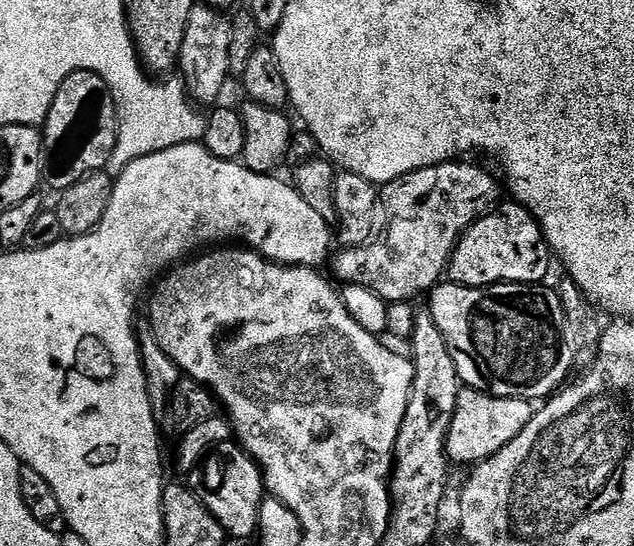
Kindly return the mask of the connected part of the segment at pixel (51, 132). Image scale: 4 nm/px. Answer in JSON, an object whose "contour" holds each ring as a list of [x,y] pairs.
{"contour":[[[76,70],[71,77],[63,80],[43,123],[43,141],[45,143],[43,182],[54,192],[71,188],[71,184],[83,180],[89,174],[104,171],[112,163],[117,143],[117,105],[100,76],[90,70]]]}

